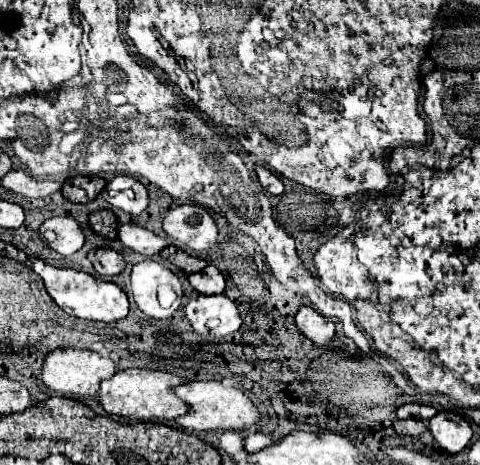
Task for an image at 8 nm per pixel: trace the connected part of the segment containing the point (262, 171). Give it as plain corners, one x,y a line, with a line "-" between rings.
256,166
256,176
258,176
260,184
262,184
270,194
278,196
278,194
284,192
284,184
282,184
282,180
280,180
274,172
270,172
266,166

